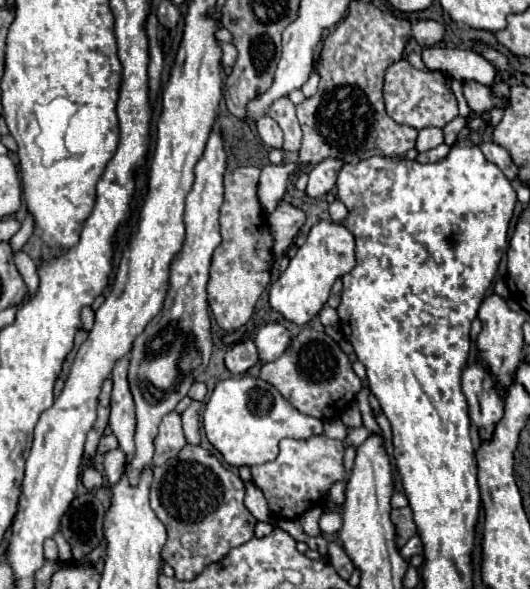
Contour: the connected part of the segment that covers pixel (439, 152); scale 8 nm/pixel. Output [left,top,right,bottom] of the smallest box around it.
[416,144,450,164]

